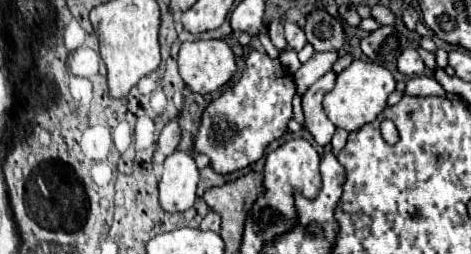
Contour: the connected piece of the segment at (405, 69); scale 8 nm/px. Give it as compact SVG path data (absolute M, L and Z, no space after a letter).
M405 48L397 58L397 70L405 76L417 76L425 70L425 64L415 48Z

